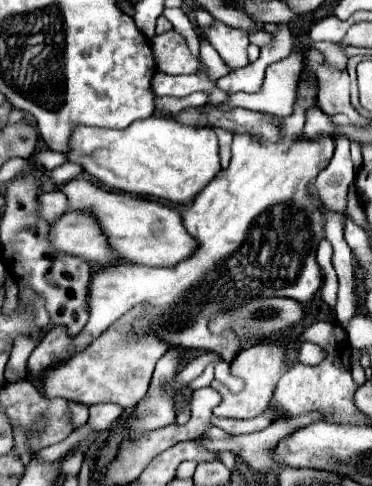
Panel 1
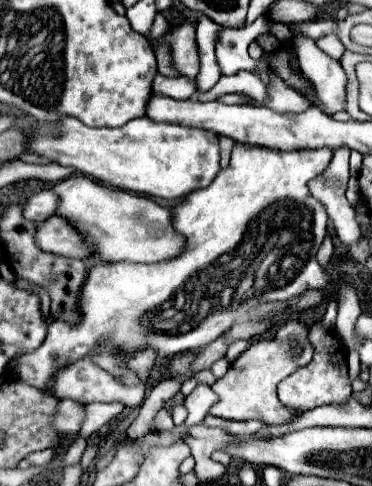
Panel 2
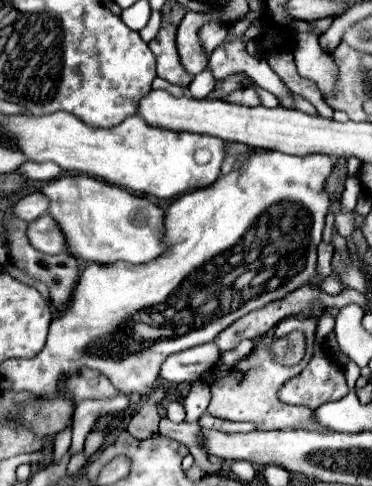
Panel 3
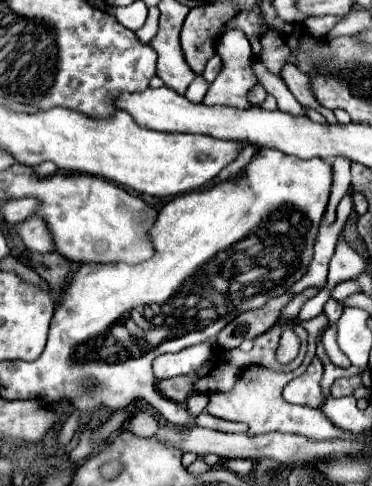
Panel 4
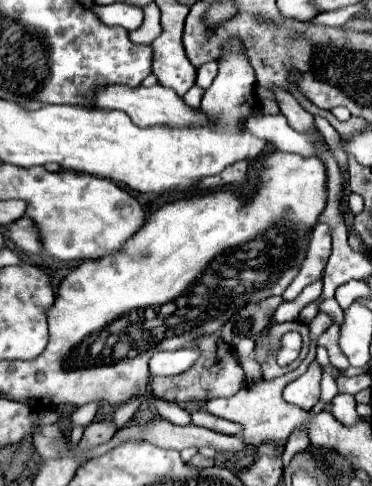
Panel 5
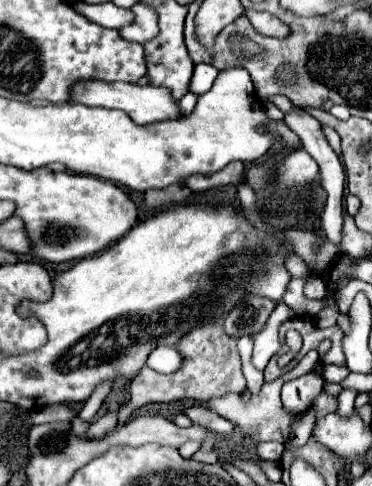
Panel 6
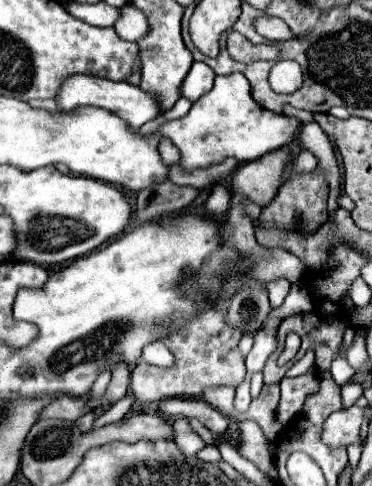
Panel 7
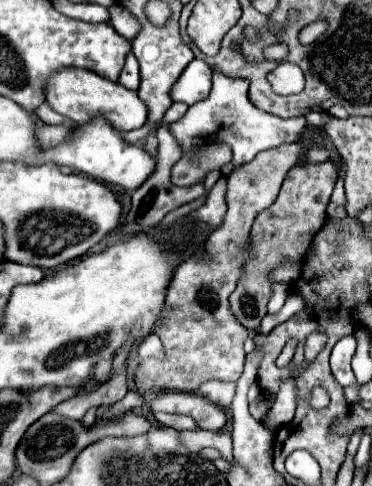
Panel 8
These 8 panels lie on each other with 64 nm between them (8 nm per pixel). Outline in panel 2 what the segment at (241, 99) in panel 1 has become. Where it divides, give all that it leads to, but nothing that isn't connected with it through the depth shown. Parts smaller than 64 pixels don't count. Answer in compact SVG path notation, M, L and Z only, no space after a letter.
M270 72L270 76L272 80L268 84L268 94L270 94L270 102L266 104L268 108L276 112L304 112L312 106L306 96L286 86L274 72Z

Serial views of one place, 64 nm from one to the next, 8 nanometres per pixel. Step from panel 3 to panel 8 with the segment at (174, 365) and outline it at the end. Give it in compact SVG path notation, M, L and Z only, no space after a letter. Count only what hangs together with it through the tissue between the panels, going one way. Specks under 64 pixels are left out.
M148 334L148 336L142 338L140 344L136 346L136 354L138 354L140 360L150 358L150 356L154 356L154 358L162 358L162 356L164 356L164 350L162 350L162 342L160 342L160 338L158 338L156 334Z

